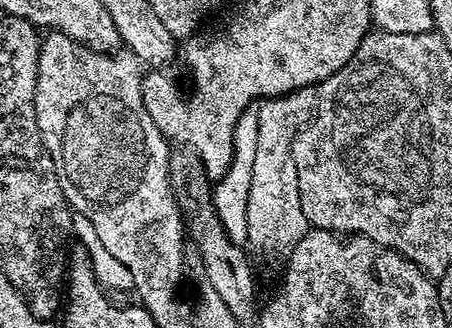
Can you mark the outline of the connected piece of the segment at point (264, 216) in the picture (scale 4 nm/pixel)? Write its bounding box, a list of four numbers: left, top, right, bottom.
[248,86,318,252]

